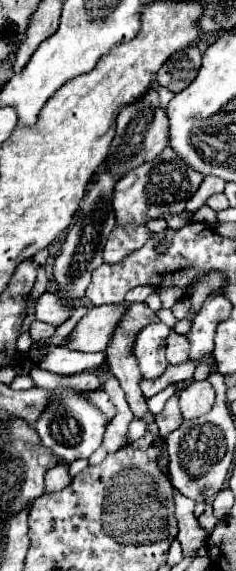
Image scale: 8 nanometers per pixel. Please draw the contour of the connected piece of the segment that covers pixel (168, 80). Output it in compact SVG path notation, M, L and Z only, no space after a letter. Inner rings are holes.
M186 47L174 55L162 65L158 71L158 83L174 93L184 91L194 79L202 65L202 53L198 47Z

